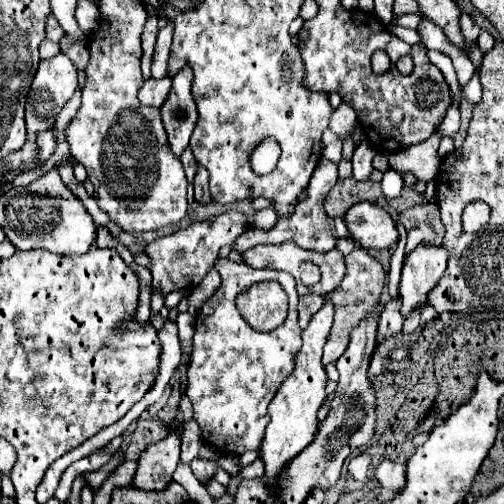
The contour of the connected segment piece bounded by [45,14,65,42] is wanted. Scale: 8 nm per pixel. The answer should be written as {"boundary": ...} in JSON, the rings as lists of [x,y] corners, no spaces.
{"boundary":[[[49,14],[49,20],[47,20],[47,28],[45,30],[47,30],[47,38],[53,40],[53,42],[59,42],[59,38],[65,34],[63,28],[61,28],[61,24],[57,22],[57,18],[53,14]]]}

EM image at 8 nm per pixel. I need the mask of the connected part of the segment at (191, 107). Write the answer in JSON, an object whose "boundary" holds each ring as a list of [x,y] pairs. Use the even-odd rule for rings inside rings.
{"boundary":[[[185,64],[171,82],[169,96],[159,110],[169,136],[169,146],[175,156],[181,156],[181,152],[189,146],[189,138],[197,122],[197,108],[191,94],[193,72],[189,72],[189,64]]]}

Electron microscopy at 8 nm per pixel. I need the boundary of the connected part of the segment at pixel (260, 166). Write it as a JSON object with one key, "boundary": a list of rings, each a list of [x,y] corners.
{"boundary":[[[265,138],[251,154],[251,166],[257,174],[269,174],[279,160],[279,144],[273,138]]]}

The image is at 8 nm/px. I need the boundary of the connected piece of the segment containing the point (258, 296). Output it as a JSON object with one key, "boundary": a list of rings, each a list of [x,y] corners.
{"boundary":[[[257,282],[251,286],[251,300],[237,300],[237,310],[251,328],[269,332],[285,322],[285,290],[277,282]]]}

